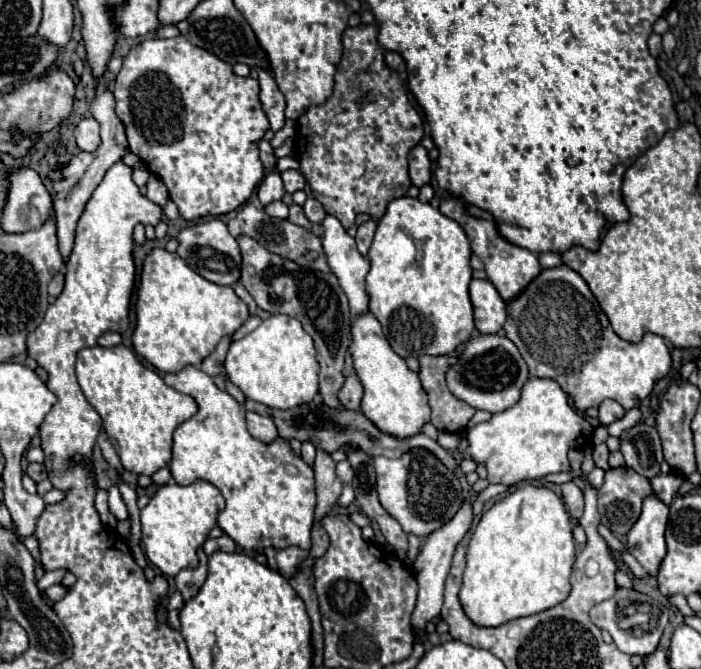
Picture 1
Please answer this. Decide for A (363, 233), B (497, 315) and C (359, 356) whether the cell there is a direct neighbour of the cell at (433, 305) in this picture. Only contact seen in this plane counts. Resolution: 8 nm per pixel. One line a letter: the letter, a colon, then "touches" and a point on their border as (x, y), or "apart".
A: touches (372, 239)
B: touches (472, 305)
C: touches (385, 335)

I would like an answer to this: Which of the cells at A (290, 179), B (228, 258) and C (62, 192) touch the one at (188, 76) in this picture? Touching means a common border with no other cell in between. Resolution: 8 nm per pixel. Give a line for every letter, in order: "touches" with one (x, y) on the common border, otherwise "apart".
A: apart
B: touches (208, 217)
C: touches (118, 117)

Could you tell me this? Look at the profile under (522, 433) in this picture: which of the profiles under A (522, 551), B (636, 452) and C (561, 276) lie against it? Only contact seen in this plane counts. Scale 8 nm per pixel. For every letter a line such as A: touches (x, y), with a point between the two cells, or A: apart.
A: touches (520, 483)
B: apart
C: touches (561, 389)

